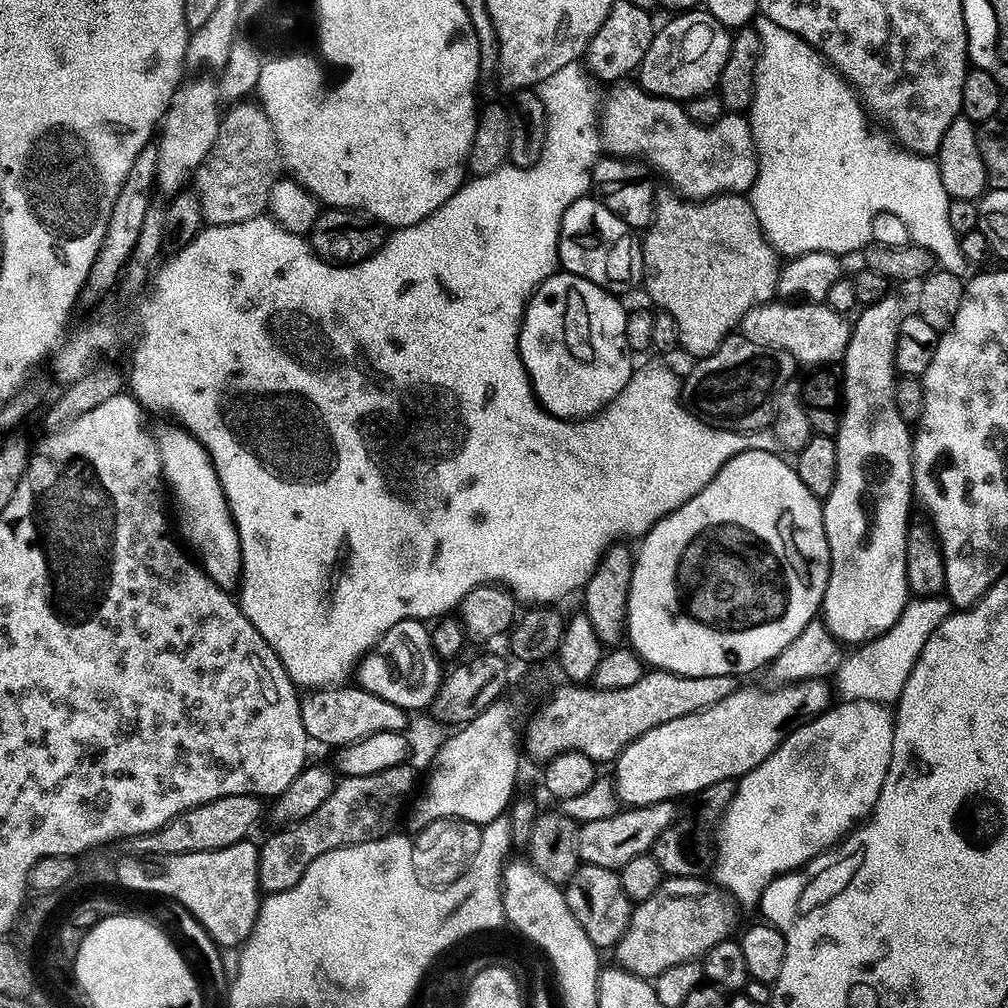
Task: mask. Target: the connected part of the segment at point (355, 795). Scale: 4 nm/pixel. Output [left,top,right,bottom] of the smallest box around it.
[258,763,416,893]

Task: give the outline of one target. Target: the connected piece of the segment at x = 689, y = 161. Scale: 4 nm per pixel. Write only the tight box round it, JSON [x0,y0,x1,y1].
[600,82,760,200]

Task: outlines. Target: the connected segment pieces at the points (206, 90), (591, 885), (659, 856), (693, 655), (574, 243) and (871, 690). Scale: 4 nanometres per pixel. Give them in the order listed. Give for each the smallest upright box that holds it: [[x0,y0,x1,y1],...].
[[156,80,222,193],[562,863,634,950],[650,780,736,877],[626,450,830,678],[558,195,644,294],[834,597,954,706]]

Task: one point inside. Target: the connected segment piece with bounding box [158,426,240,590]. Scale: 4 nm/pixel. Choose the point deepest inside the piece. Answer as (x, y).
(202, 510)

